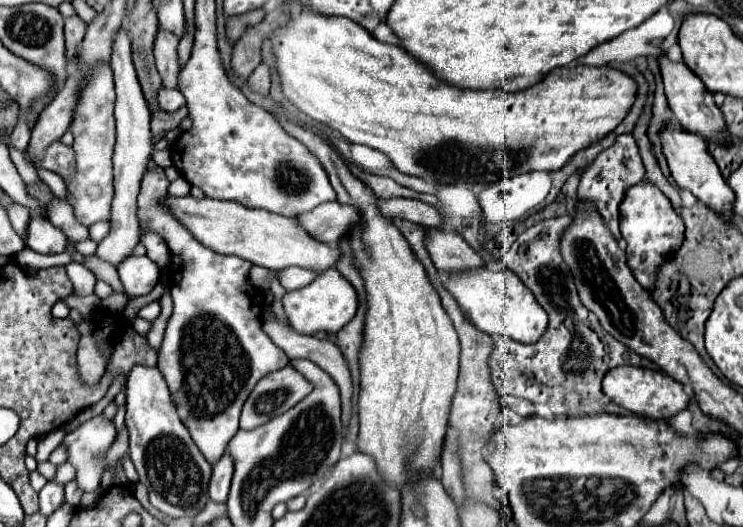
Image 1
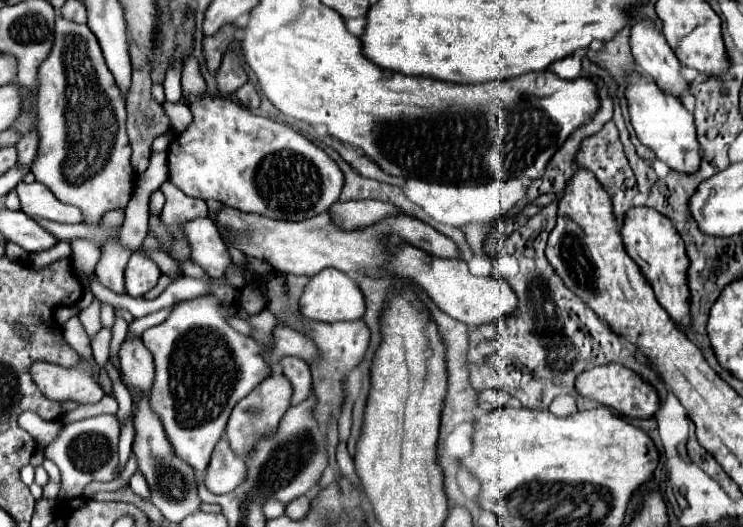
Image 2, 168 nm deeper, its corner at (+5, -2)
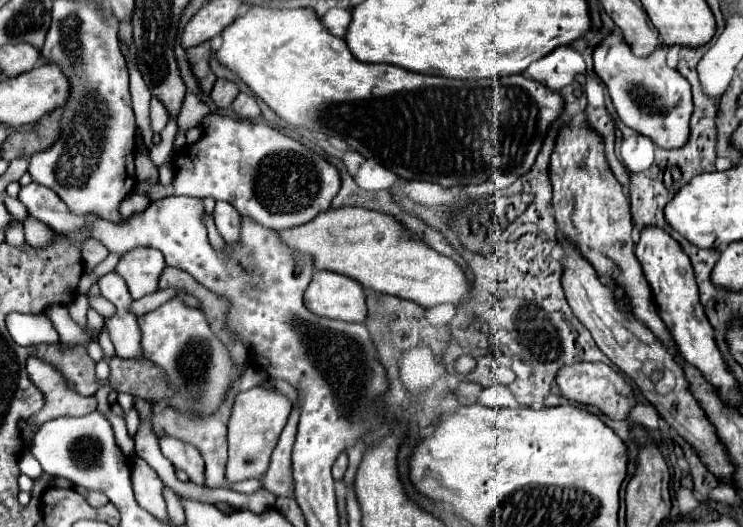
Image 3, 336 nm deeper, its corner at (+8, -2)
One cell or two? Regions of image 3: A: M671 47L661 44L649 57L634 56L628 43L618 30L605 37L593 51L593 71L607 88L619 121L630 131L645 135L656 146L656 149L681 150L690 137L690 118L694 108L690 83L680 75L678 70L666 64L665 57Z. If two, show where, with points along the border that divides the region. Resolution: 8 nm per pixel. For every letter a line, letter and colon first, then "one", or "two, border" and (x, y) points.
A: one

